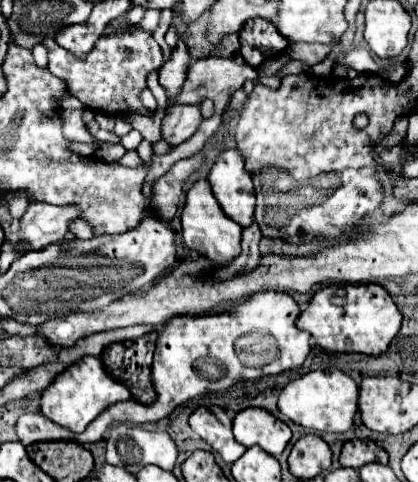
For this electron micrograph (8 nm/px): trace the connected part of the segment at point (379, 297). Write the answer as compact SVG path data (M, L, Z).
M345 285L325 287L313 295L309 307L297 317L297 327L309 331L317 345L329 353L363 353L381 355L401 327L401 313L389 293L377 285Z

